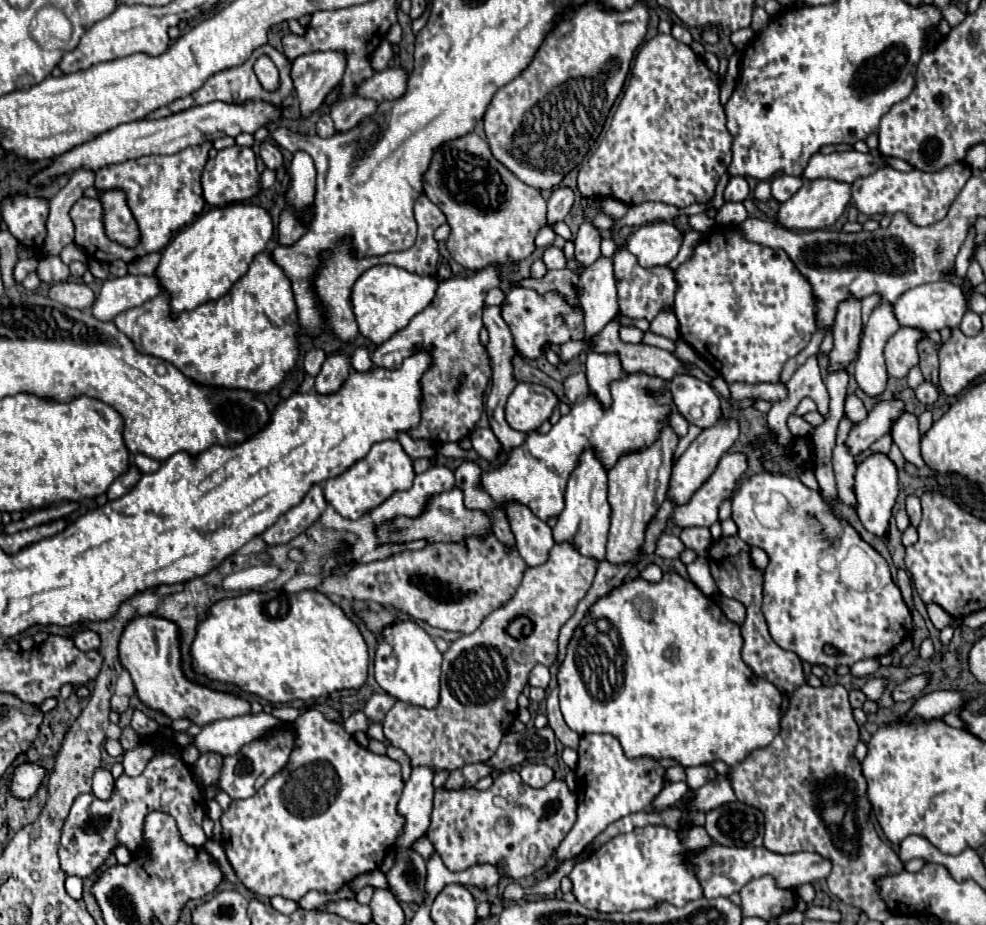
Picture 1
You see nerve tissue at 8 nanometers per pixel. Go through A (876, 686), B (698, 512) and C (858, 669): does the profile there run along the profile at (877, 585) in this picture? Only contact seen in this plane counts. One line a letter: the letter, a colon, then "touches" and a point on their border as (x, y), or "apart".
A: apart
B: touches (736, 488)
C: touches (864, 659)

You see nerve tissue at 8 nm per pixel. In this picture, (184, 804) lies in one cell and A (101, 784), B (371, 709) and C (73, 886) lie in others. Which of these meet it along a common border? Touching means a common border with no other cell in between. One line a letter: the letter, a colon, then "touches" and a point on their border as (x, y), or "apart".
A: touches (99, 797)
B: apart
C: touches (75, 875)

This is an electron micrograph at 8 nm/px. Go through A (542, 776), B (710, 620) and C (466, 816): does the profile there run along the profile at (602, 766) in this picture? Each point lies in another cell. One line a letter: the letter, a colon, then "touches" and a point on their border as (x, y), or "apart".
A: apart
B: touches (621, 746)
C: touches (573, 824)

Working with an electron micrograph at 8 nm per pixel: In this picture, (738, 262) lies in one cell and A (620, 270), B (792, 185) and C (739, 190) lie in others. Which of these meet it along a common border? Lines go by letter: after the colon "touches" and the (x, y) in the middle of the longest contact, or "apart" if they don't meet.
A: touches (676, 289)
B: apart
C: apart

